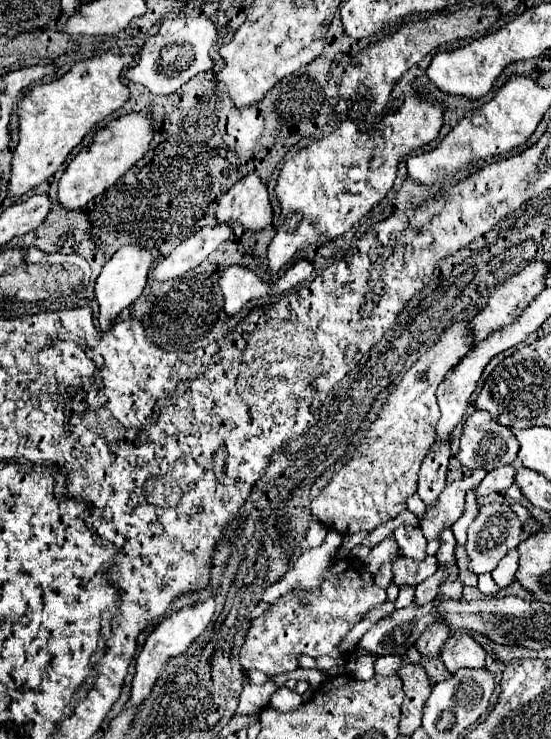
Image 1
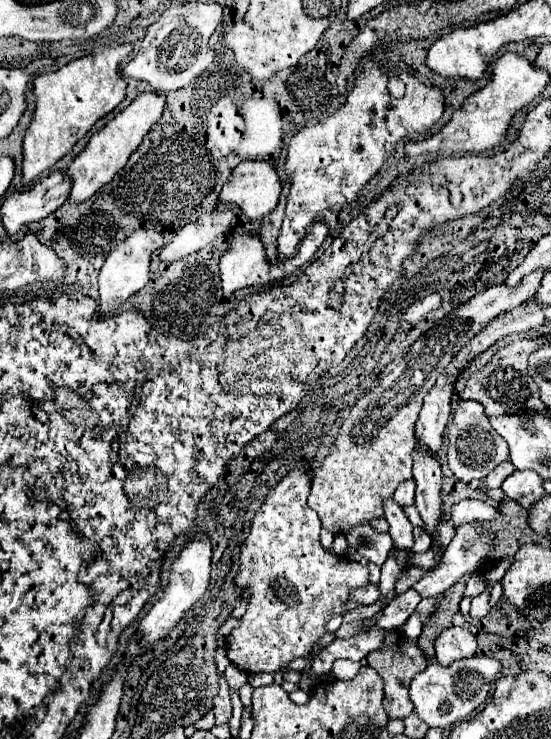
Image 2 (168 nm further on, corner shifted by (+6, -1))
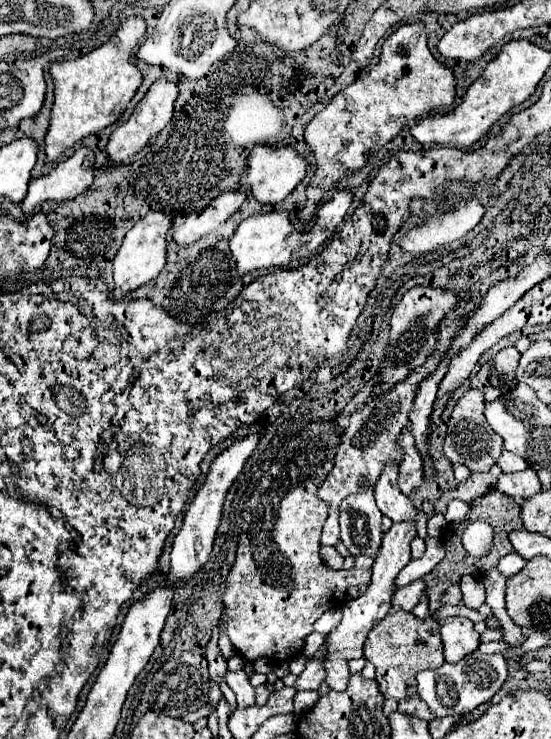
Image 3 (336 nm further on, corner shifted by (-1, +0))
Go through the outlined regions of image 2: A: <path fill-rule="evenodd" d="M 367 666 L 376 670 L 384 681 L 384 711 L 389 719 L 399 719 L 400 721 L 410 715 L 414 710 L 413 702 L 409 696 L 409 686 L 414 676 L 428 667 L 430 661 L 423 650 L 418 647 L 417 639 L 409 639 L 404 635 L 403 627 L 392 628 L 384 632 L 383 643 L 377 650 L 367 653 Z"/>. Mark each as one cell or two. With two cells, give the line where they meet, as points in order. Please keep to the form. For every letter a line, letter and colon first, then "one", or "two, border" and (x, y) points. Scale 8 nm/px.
A: one

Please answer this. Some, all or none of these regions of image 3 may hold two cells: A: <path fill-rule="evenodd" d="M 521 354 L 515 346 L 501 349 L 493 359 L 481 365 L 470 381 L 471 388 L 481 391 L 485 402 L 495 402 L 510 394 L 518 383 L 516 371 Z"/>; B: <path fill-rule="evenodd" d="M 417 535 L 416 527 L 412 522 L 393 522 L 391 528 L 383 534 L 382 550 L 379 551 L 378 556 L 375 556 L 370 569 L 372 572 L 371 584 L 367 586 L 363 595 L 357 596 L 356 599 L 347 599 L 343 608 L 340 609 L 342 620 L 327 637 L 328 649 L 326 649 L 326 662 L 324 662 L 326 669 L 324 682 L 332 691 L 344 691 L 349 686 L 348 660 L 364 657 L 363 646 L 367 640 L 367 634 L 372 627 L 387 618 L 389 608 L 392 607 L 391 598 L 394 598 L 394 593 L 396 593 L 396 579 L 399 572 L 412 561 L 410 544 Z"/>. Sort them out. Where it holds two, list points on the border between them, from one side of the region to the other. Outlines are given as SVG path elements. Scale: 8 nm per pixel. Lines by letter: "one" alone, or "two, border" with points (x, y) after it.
A: one
B: one

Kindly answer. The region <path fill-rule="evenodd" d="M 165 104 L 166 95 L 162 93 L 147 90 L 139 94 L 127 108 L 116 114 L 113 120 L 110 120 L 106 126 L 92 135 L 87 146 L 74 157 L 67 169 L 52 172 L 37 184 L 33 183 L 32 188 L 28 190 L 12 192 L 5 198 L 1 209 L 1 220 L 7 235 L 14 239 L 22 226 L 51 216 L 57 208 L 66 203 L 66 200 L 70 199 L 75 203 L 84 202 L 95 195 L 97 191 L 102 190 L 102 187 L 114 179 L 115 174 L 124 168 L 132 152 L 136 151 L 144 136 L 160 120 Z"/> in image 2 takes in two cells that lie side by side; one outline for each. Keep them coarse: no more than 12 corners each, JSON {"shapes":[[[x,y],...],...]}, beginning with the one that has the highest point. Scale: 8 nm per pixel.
{"shapes":[[[147,90],[97,130],[67,167],[69,199],[114,179],[160,120]],[[67,169],[12,192],[1,220],[14,239],[22,226],[51,216],[69,200]]]}

